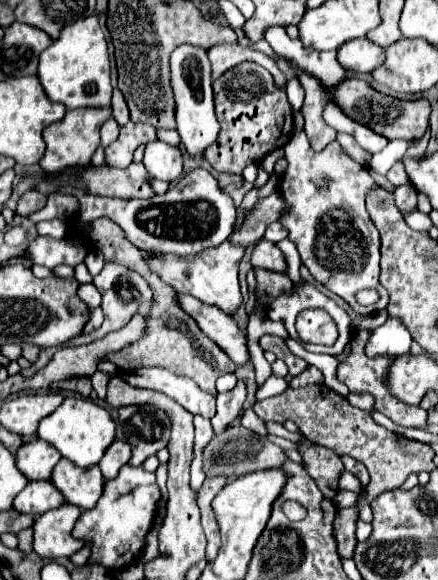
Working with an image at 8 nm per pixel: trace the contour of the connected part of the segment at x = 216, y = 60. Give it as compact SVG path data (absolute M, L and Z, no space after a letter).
M219 44L219 46L211 48L207 54L209 54L209 62L211 62L211 80L217 80L221 74L225 74L229 68L237 66L239 62L249 60L249 62L257 62L263 68L267 68L275 76L277 84L285 84L285 76L277 68L275 58L271 58L263 52L257 52L253 48L239 46L239 44Z

